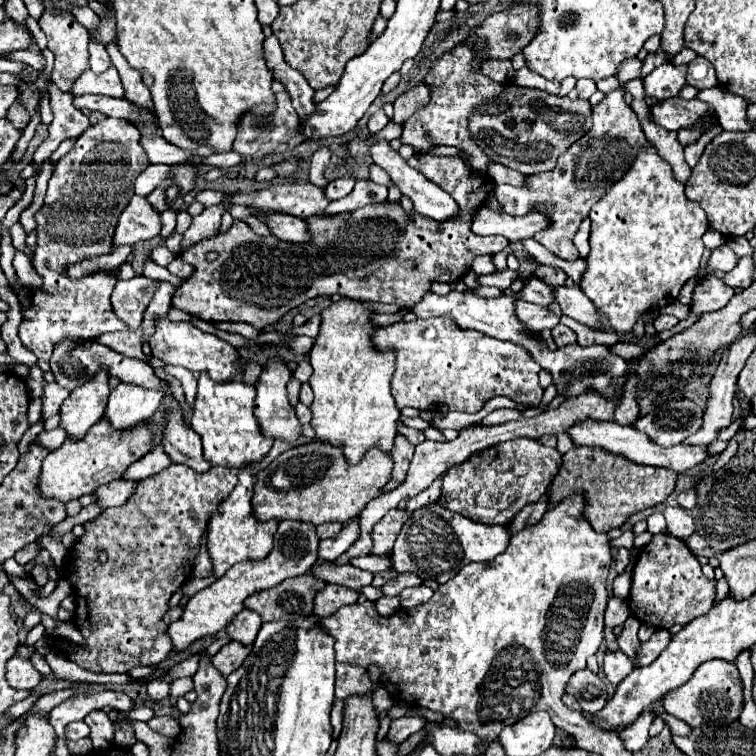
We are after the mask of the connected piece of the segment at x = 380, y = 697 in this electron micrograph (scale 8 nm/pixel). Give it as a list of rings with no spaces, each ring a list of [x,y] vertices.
[[[377,688],[375,696],[373,696],[373,706],[377,708],[375,710],[377,714],[383,714],[393,706],[393,698],[389,696],[389,692],[385,692],[385,688]]]

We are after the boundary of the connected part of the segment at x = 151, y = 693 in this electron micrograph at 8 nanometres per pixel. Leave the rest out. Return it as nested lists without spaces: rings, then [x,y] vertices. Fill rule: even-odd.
[[[151,680],[147,682],[147,696],[153,698],[153,700],[161,700],[161,698],[167,698],[169,694],[169,684],[163,682],[163,680]]]

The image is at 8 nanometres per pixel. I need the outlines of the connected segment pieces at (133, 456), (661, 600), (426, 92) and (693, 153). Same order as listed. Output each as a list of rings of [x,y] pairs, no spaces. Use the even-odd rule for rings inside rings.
[[[103,418],[93,428],[89,428],[83,440],[65,440],[57,450],[45,456],[41,474],[37,478],[37,490],[43,498],[55,498],[59,502],[93,494],[97,486],[121,478],[131,462],[139,460],[151,450],[151,442],[153,434],[147,430],[147,424],[141,424],[141,428],[135,428],[135,432],[113,432],[113,428],[109,428]]]
[[[655,534],[653,540],[641,548],[631,576],[631,594],[627,604],[631,614],[653,628],[671,628],[673,624],[689,624],[693,618],[711,610],[715,598],[715,580],[707,580],[701,564],[687,544],[673,534]]]
[[[419,82],[413,90],[405,90],[393,102],[393,108],[395,108],[393,122],[403,124],[411,114],[415,114],[417,110],[425,108],[429,104],[429,98],[431,98],[431,90],[423,82]]]
[[[713,126],[713,128],[709,128],[709,130],[705,130],[703,132],[703,136],[695,142],[695,144],[689,144],[689,146],[685,146],[685,160],[687,160],[687,164],[693,168],[693,164],[697,164],[697,160],[701,158],[701,152],[705,150],[705,146],[721,132],[723,128],[721,126]]]

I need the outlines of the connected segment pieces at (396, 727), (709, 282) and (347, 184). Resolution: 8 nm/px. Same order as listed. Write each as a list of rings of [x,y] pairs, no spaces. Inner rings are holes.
[[[403,716],[391,722],[391,728],[387,732],[387,738],[391,744],[401,744],[403,740],[407,740],[411,734],[419,732],[425,726],[425,720],[421,716]]]
[[[708,275],[697,282],[695,290],[693,290],[693,298],[691,298],[691,306],[689,312],[699,316],[705,312],[713,312],[719,308],[725,308],[725,304],[729,304],[729,300],[733,298],[733,288],[729,288],[721,278]]]
[[[343,176],[343,178],[337,178],[337,180],[329,182],[329,186],[325,188],[325,196],[327,196],[329,200],[339,200],[339,198],[347,196],[347,194],[353,190],[353,184],[355,184],[353,176]]]

